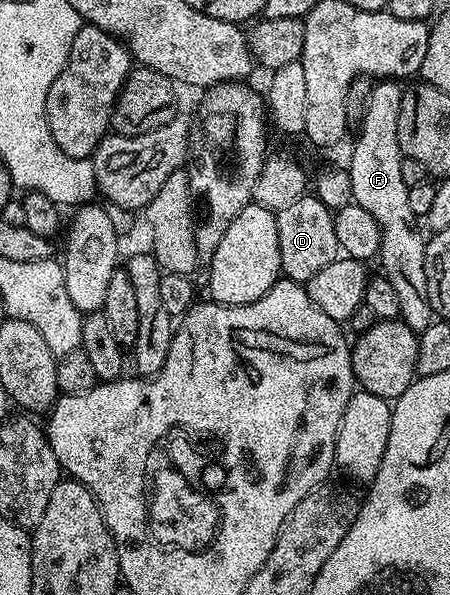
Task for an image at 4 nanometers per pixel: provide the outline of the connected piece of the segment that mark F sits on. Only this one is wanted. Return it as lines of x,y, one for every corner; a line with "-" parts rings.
380,80
373,85
366,112
361,120
352,159
346,169
352,185
352,202
366,209
380,229
378,261
382,277
390,280
398,296
399,321
414,331
426,329
434,320
430,292
426,284
425,235
416,231
417,219
410,212
410,196
406,180
402,180
400,145
398,144
398,112
404,91
396,80

